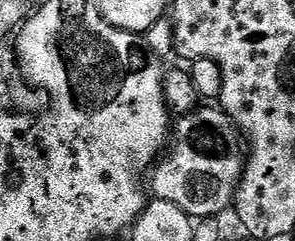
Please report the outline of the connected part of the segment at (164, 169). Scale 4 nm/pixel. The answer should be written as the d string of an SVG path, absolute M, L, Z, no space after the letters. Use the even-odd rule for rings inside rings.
M198 107L185 117L176 118L171 129L169 154L165 161L154 164L151 169L152 196L159 201L175 203L175 207L183 207L185 214L194 219L219 215L232 206L247 158L243 138L225 110L205 108L209 109Z

